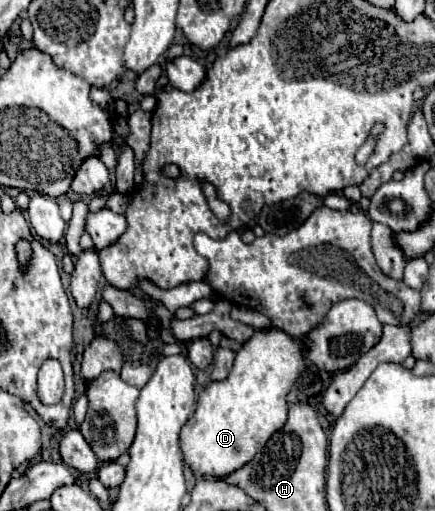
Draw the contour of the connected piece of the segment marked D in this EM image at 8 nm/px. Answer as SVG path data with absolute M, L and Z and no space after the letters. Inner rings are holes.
M273 327L273 329L269 329L269 331L255 331L253 337L237 351L235 365L233 365L229 377L223 379L223 381L211 381L211 383L201 391L199 403L197 403L197 409L195 409L193 417L191 417L191 419L185 423L185 427L181 429L181 435L179 435L181 441L179 441L179 445L181 445L181 453L183 453L185 467L189 467L189 469L193 471L193 475L203 475L203 477L205 477L205 475L207 475L207 477L227 477L227 475L231 475L233 471L237 471L239 467L243 467L245 463L249 463L249 461L265 447L265 443L269 441L269 437L285 425L285 419L287 419L287 393L289 393L291 385L297 381L297 377L301 377L303 373L305 373L305 351L301 351L301 341L299 341L299 339L293 339L293 337L285 335L285 331L281 331L281 329L277 329L277 327Z

